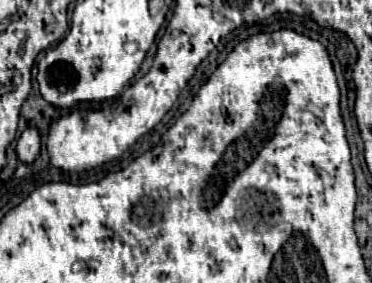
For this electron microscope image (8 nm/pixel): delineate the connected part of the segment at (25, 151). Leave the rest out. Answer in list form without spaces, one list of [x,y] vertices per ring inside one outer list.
[[[26,128],[18,138],[16,154],[22,162],[34,162],[40,154],[40,132],[36,128]]]

